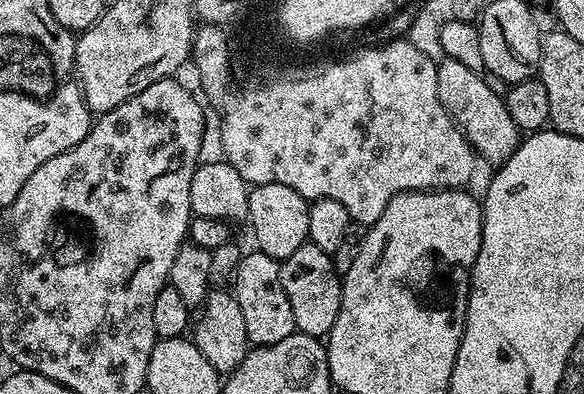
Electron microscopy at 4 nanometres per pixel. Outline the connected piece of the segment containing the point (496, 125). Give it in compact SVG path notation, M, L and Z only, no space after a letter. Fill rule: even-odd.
M443 58L438 63L436 89L446 112L453 115L458 128L466 134L466 140L474 148L477 158L501 165L518 147L520 132L516 121L512 121L512 113L508 113L505 98L497 95L482 77L479 72L468 69L468 65L460 65L460 61Z

